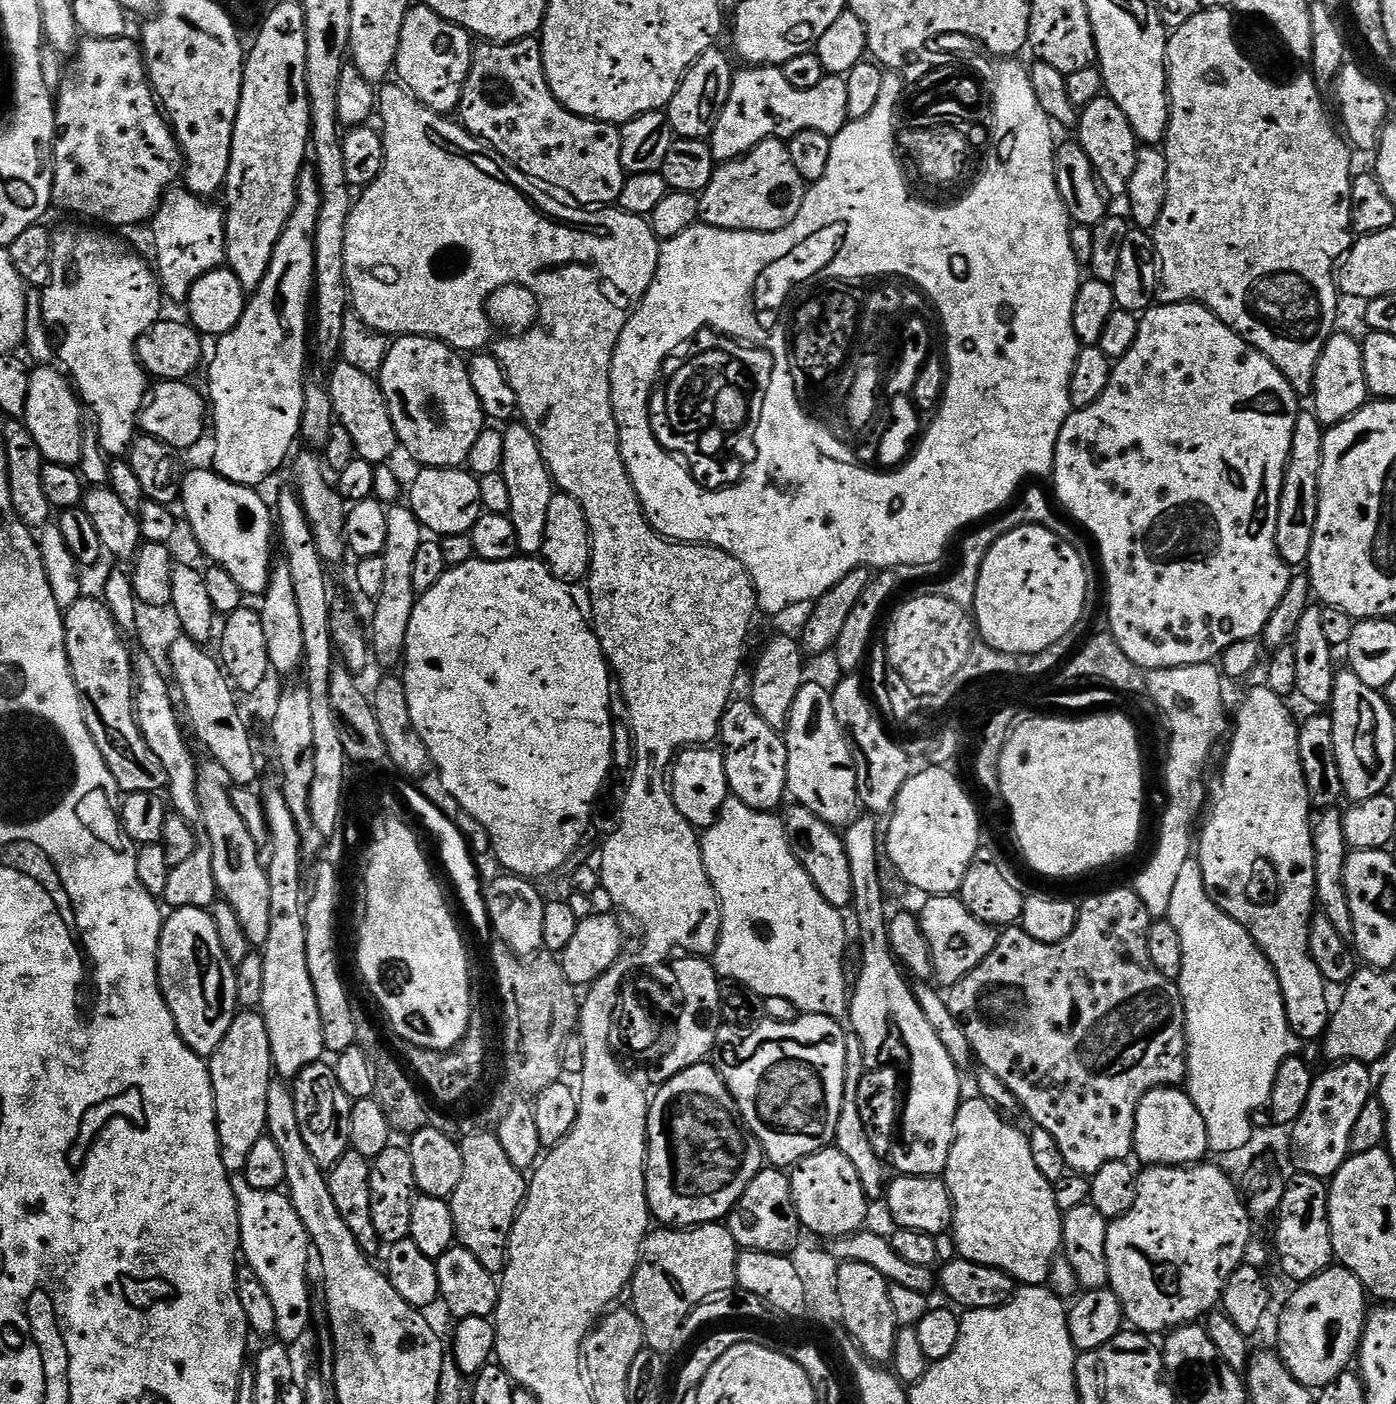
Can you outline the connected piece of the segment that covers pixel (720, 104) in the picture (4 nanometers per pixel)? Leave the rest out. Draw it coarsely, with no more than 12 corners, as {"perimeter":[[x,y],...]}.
{"perimeter":[[720,46],[690,65],[666,109],[679,139],[708,140],[734,67]]}

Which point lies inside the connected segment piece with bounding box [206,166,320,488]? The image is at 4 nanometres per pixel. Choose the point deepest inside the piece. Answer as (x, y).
(256, 382)

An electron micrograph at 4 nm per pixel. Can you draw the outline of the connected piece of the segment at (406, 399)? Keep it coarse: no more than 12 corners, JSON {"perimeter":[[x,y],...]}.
{"perimeter":[[391,341],[378,383],[397,441],[458,468],[486,427],[465,357]]}

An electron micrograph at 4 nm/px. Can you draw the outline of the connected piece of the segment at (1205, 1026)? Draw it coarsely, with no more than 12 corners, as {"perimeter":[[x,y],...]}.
{"perimeter":[[1182,865],[1186,1091],[1219,1154],[1299,1053],[1264,952]]}

